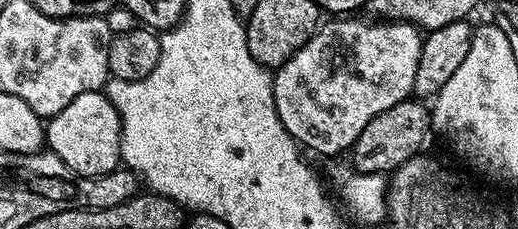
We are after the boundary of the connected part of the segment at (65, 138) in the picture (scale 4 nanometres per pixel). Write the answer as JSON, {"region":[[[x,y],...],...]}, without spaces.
{"region":[[[99,91],[76,95],[76,99],[72,99],[64,111],[49,118],[44,125],[44,141],[49,152],[55,153],[72,172],[79,173],[81,177],[99,177],[119,168],[122,160],[121,130],[116,107],[108,100],[105,92]]]}

